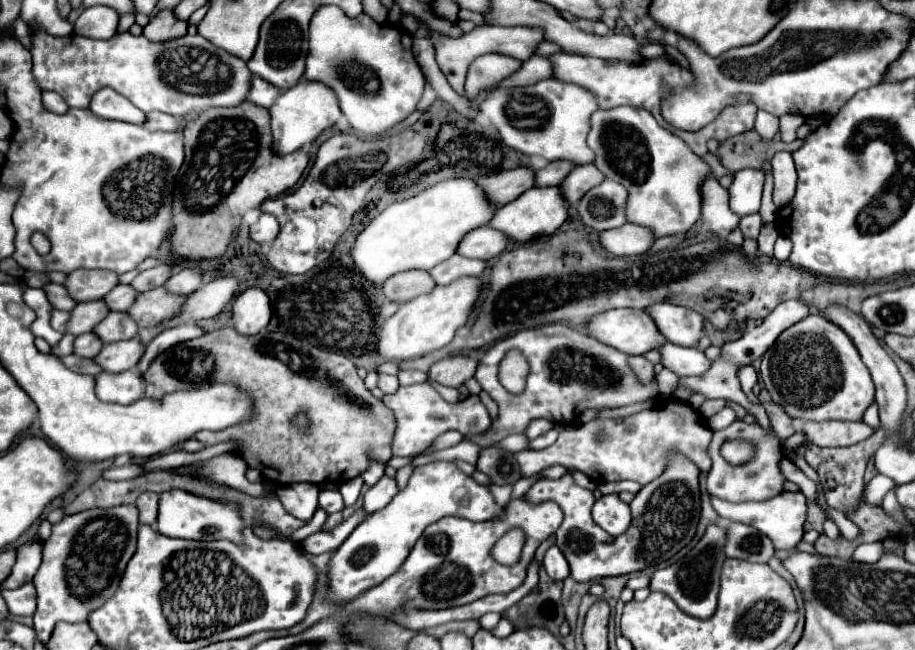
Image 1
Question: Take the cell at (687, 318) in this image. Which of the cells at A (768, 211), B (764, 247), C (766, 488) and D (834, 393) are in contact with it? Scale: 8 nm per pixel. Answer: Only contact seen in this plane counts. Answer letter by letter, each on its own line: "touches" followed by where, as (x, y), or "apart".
A: apart
B: apart
C: apart
D: apart

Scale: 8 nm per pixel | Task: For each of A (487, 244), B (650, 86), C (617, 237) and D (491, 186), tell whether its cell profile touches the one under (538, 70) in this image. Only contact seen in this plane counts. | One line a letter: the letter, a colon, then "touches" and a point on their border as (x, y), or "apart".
A: apart
B: touches (553, 65)
C: apart
D: apart

